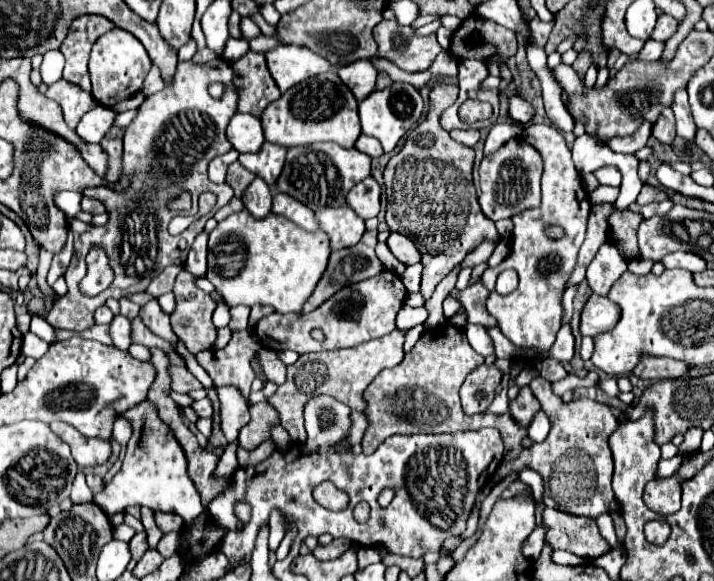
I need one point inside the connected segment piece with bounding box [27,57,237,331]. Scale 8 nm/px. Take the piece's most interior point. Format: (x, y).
(177, 132)

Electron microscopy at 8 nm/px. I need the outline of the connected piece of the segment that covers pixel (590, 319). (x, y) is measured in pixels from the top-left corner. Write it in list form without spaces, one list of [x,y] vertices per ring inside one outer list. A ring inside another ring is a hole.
[[[591,295],[581,311],[581,335],[583,337],[595,337],[597,333],[605,333],[617,325],[617,317],[621,317],[621,311],[613,301],[601,295]]]

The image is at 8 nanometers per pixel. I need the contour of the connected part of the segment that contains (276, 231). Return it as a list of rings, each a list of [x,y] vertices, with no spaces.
[[[247,209],[229,215],[225,221],[219,221],[209,235],[209,255],[207,255],[207,279],[215,285],[217,293],[229,307],[235,305],[271,305],[277,313],[297,313],[301,303],[307,301],[313,293],[325,265],[329,261],[329,237],[323,231],[305,231],[293,221],[271,213],[265,219],[253,219]]]

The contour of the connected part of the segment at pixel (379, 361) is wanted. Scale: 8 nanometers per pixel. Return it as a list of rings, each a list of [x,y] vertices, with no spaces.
[[[397,329],[385,337],[373,339],[369,343],[361,343],[351,349],[335,349],[335,351],[319,351],[319,353],[305,353],[301,355],[293,365],[287,367],[287,381],[279,385],[275,395],[267,397],[267,403],[279,413],[281,427],[291,435],[295,443],[303,443],[307,439],[305,427],[303,427],[303,407],[309,397],[315,395],[333,395],[335,399],[349,403],[355,411],[365,411],[367,403],[363,399],[363,391],[367,385],[389,367],[395,367],[403,359],[403,343],[405,343],[405,331]]]

